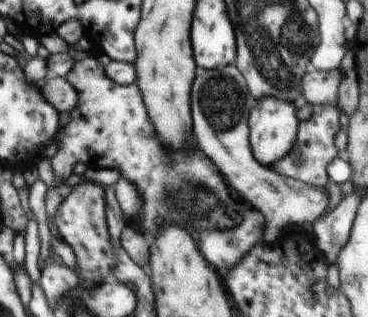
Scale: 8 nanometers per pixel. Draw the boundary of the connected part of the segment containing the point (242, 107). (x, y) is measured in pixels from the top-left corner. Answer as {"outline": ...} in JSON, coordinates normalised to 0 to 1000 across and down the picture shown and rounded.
{"outline":[[[639,202],[573,221],[535,211],[516,303],[524,432],[535,438],[535,457],[595,527],[617,577],[726,678],[723,744],[731,757],[764,744],[783,713],[856,703],[883,672],[894,653],[886,590],[774,558],[715,527],[690,498],[674,382],[677,356],[701,319],[682,300],[666,243]]]}

